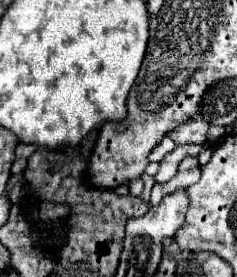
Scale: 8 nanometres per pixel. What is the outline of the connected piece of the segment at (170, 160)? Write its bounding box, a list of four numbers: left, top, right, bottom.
[155,145,205,183]

